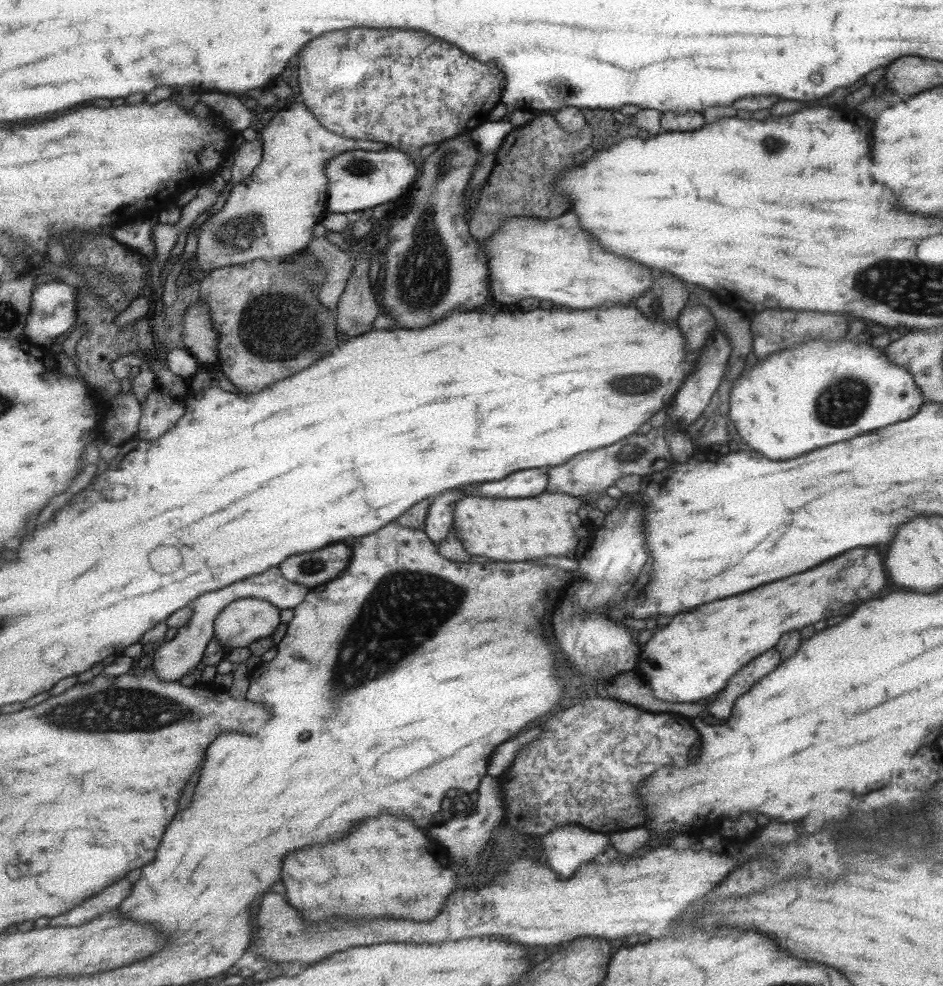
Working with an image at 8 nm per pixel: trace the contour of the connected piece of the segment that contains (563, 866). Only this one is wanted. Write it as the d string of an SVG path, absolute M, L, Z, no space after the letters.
M571 824L553 829L541 840L547 864L553 866L561 878L569 878L581 864L593 860L597 854L605 854L607 844L605 834Z

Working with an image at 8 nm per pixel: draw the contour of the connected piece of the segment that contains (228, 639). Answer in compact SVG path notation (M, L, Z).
M264 599L232 602L217 619L216 636L222 647L247 648L259 638L270 637L281 624L281 609Z

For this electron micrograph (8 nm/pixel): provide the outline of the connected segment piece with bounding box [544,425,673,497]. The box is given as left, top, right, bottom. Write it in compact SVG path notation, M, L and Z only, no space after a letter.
M663 425L658 429L651 428L645 435L630 434L628 437L622 438L613 445L579 453L565 464L548 467L547 475L549 488L546 488L544 492L567 494L573 497L587 496L587 494L595 494L595 492L597 492L598 496L602 496L605 494L605 490L607 490L609 486L614 486L615 481L619 480L622 476L636 474L643 477L663 470L663 468L669 466L671 462L673 462L673 460L667 443L665 443Z

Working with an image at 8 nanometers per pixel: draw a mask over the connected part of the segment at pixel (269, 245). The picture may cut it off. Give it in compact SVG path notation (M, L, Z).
M295 100L291 102L291 106L288 104L278 111L264 127L260 137L264 144L263 162L250 178L234 186L225 206L205 223L201 232L198 232L196 264L203 272L210 273L223 267L241 265L257 259L283 260L286 256L307 250L311 240L311 228L321 220L326 210L325 186L328 180L327 176L323 176L326 162L347 150L371 151L385 148L383 142L347 140L345 137L341 138L341 135L327 132L302 100Z

